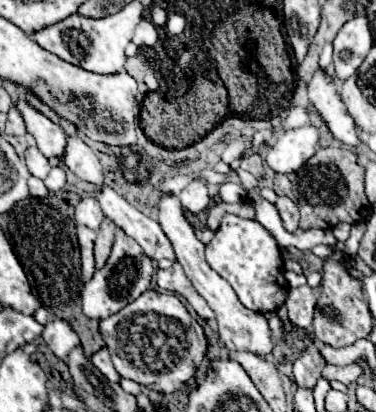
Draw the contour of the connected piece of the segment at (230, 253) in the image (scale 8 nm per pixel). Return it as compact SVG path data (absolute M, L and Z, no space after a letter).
M226 214L212 242L206 246L206 260L222 278L232 284L236 296L248 310L272 312L284 304L288 282L282 270L282 254L276 238L256 220Z

